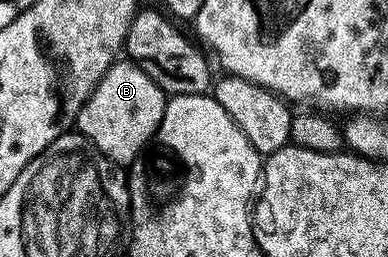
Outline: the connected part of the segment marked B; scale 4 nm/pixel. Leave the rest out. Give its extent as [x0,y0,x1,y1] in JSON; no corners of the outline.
[78,60,167,164]

